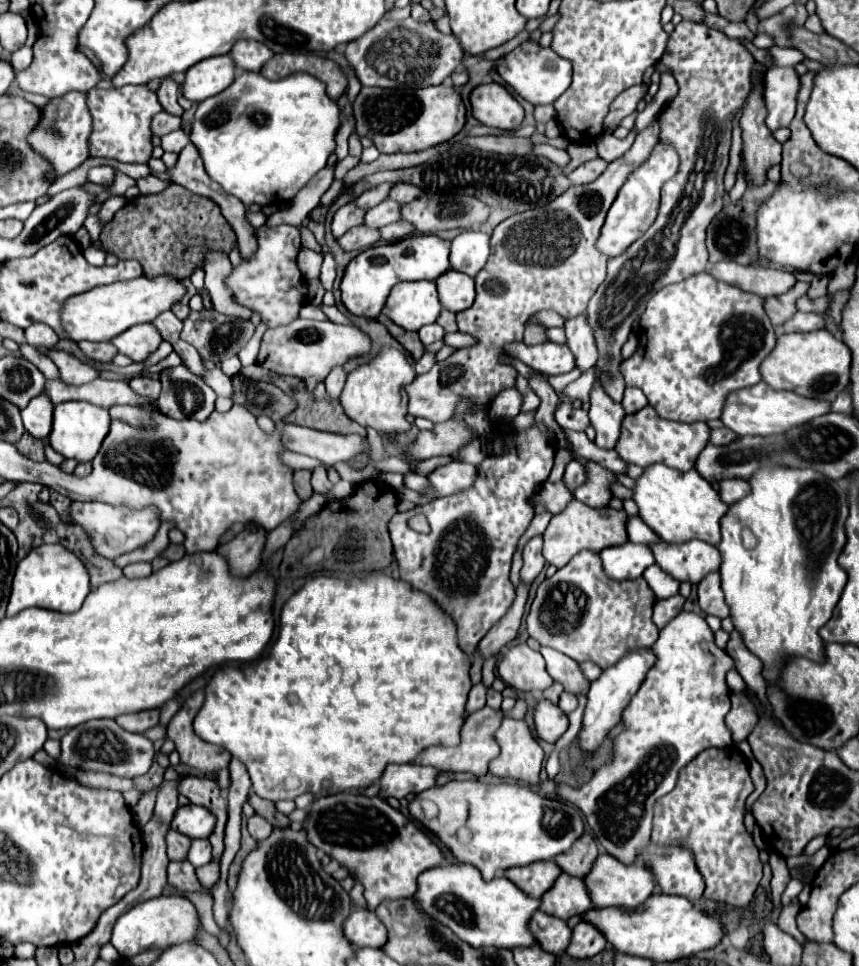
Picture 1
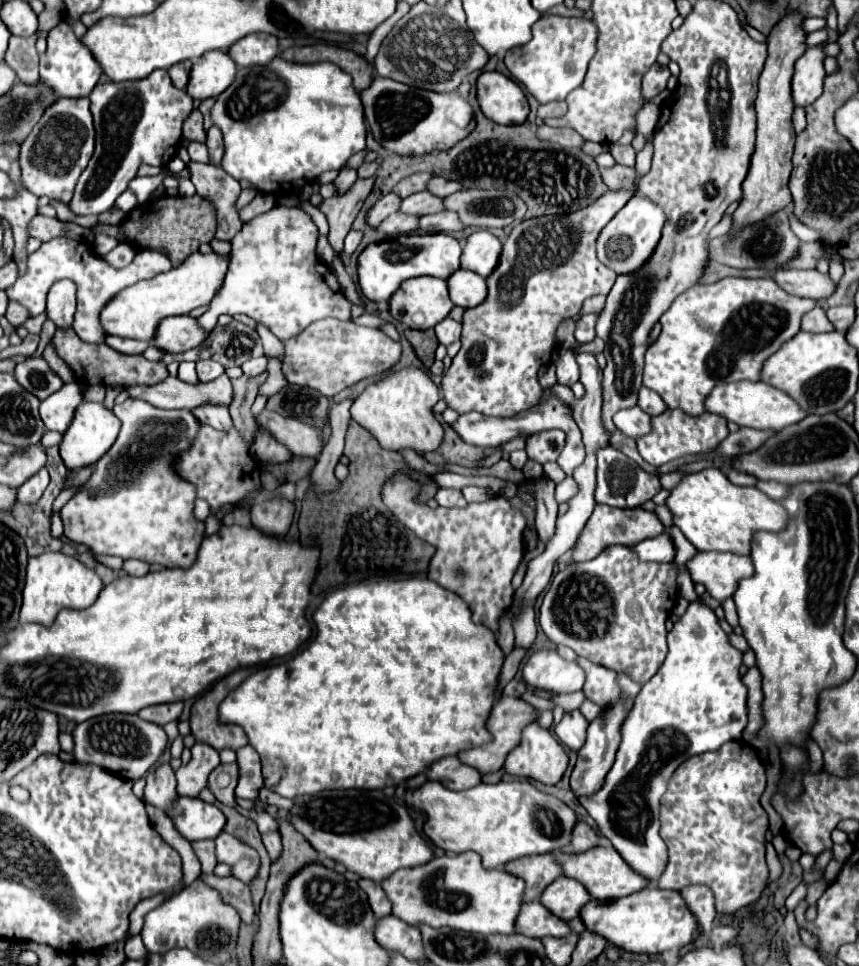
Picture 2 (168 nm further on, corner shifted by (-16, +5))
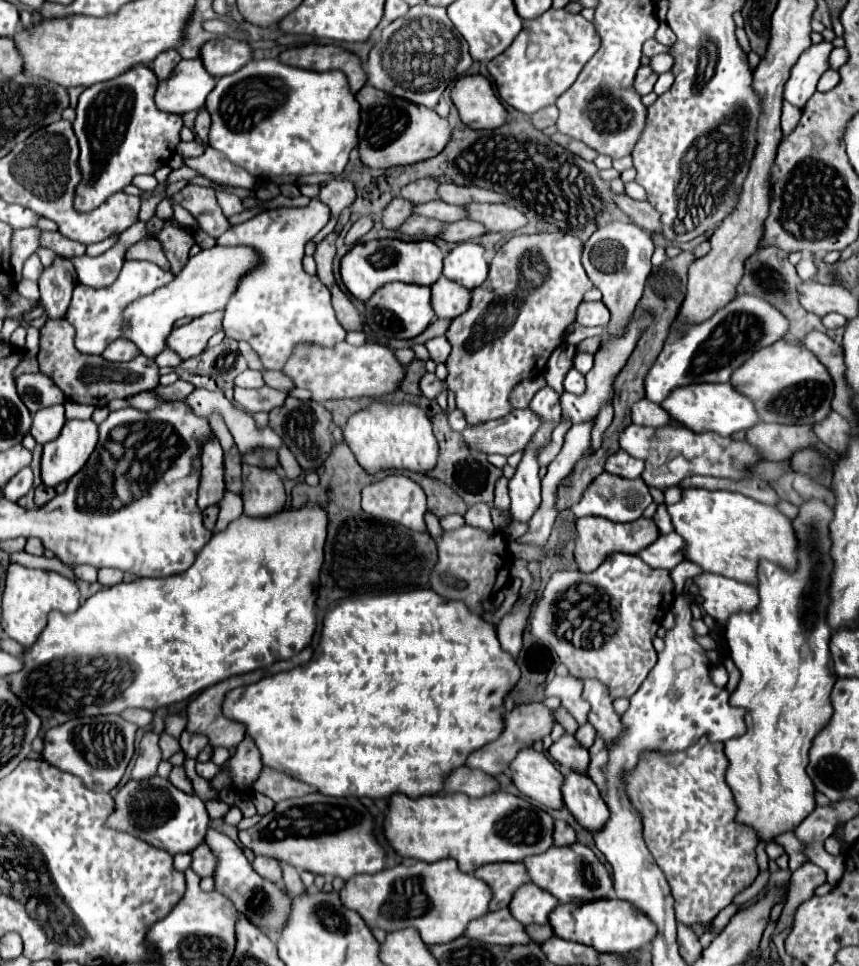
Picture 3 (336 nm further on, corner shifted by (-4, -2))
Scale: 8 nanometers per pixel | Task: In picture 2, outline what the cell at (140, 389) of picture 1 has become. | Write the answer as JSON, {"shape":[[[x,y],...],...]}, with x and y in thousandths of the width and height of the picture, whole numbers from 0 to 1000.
{"shape":[[[68,340],[61,352],[63,352],[68,369],[84,381],[88,395],[98,393],[100,400],[112,400],[112,398],[119,398],[119,400],[140,400],[142,398],[144,402],[156,400],[156,398],[177,400],[177,398],[184,398],[186,393],[196,391],[196,383],[193,383],[191,375],[175,375],[165,366],[161,366],[161,369],[140,366],[123,356],[116,356],[116,358],[100,356],[88,348],[88,344],[84,344],[84,340],[77,340],[77,342]]]}

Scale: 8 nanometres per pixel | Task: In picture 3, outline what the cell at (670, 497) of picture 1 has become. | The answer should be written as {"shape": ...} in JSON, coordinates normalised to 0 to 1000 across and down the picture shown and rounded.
{"shape":[[[796,506],[794,517],[778,523],[785,550],[796,558],[796,577],[815,585],[824,593],[845,595],[866,604],[880,604],[882,579],[894,579],[922,589],[927,585],[927,554],[922,554],[922,539],[913,535],[903,525],[889,523],[875,514],[850,508],[824,508],[824,506]]]}

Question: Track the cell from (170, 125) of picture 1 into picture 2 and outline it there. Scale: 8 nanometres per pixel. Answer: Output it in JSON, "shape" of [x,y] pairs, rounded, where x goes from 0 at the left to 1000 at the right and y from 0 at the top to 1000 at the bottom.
{"shape":[[[226,114],[219,124],[214,126],[214,143],[221,147],[235,147],[237,149],[237,130],[235,130],[235,118],[231,114]]]}

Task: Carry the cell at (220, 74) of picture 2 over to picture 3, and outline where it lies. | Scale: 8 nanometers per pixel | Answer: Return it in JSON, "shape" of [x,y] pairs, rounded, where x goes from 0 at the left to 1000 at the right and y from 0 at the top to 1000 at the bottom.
{"shape":[[[212,61],[205,73],[184,88],[182,109],[196,117],[217,117],[235,113],[240,100],[251,90],[251,82],[240,73],[233,61]]]}

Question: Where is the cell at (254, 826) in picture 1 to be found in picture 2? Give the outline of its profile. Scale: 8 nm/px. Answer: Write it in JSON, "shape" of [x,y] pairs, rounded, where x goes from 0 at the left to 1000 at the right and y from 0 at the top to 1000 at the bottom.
{"shape":[[[314,861],[314,863],[307,863],[305,870],[307,870],[307,876],[310,876],[312,884],[314,884],[314,890],[321,892],[321,890],[326,888],[326,884],[328,884],[328,872],[326,872],[326,865],[324,865],[321,861]]]}

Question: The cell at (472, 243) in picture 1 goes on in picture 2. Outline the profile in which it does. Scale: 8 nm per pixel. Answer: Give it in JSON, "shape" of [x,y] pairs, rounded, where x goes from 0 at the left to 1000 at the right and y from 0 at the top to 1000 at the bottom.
{"shape":[[[556,238],[540,248],[536,277],[549,280],[566,288],[580,273],[584,251],[568,238]]]}

